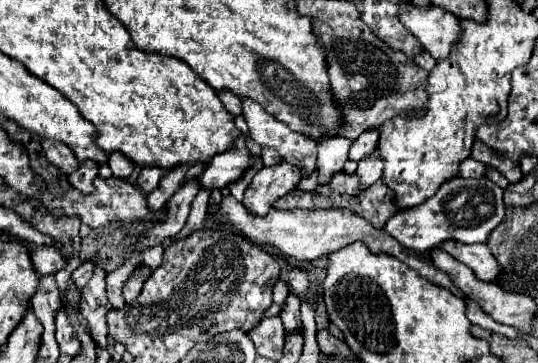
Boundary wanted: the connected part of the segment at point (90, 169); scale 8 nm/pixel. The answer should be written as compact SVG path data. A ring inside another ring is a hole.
M82 161L80 167L68 175L68 181L72 187L80 189L82 193L92 193L92 179L98 175L98 163L96 161Z

